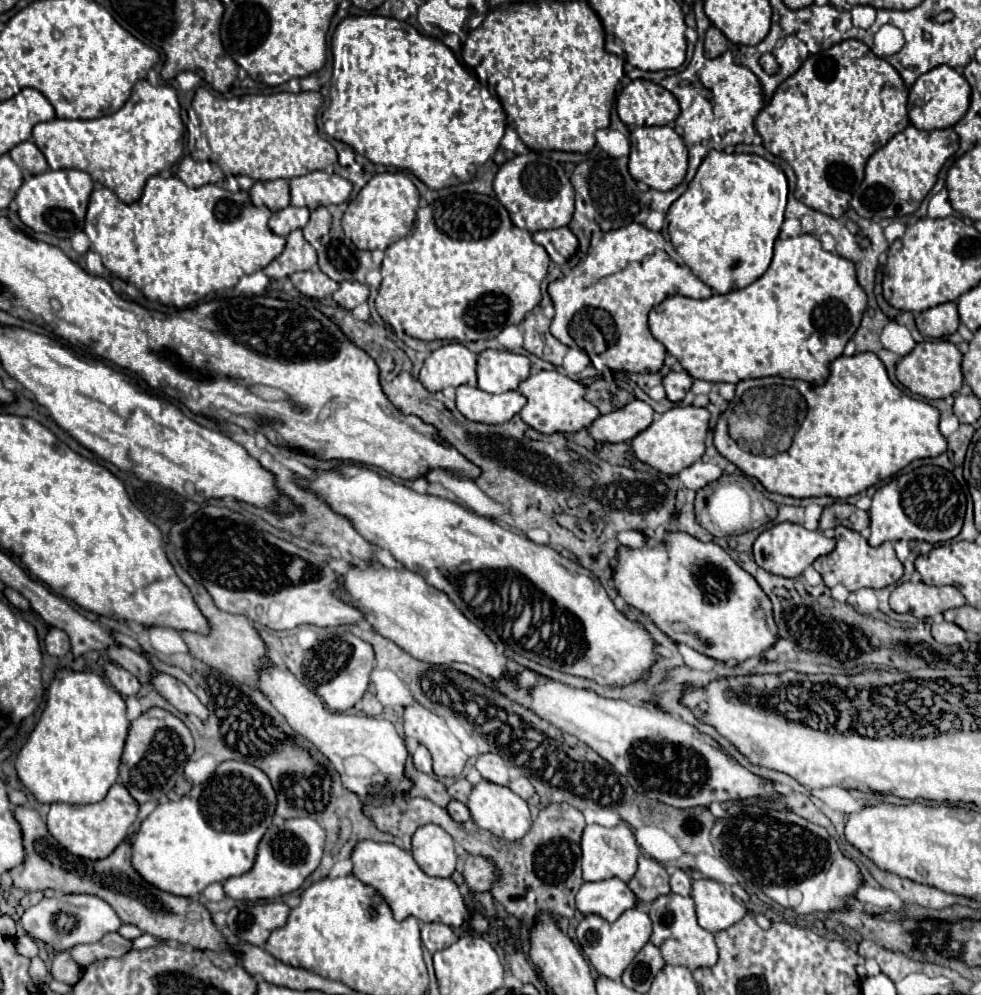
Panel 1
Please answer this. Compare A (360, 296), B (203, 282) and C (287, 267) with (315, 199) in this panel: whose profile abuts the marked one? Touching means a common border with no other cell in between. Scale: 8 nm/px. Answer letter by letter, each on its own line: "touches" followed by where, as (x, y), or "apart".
A: apart
B: apart
C: apart

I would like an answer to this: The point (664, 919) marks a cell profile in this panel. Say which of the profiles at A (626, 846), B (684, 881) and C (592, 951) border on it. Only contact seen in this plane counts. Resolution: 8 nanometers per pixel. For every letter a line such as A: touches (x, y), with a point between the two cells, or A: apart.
A: apart
B: touches (680, 894)
C: touches (651, 923)

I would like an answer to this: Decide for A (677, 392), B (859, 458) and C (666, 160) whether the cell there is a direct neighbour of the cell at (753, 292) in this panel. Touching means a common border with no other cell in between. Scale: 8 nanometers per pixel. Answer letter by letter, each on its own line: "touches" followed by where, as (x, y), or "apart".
A: touches (687, 372)
B: touches (811, 383)
C: apart

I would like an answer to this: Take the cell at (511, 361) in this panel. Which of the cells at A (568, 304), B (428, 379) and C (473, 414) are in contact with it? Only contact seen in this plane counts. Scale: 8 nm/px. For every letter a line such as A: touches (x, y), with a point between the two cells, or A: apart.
A: apart
B: touches (475, 370)
C: touches (496, 393)

